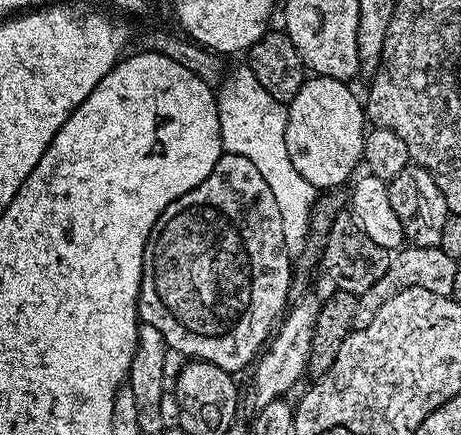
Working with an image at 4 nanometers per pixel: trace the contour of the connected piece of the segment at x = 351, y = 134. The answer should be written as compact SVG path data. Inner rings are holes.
M308 77L297 96L286 107L285 144L289 148L289 160L293 160L293 168L297 168L297 172L301 172L301 176L305 176L305 180L309 180L309 184L313 184L319 192L329 189L330 186L341 185L347 177L350 179L356 173L355 165L360 165L363 157L365 106L360 95L358 98L347 86L350 85L341 78Z

